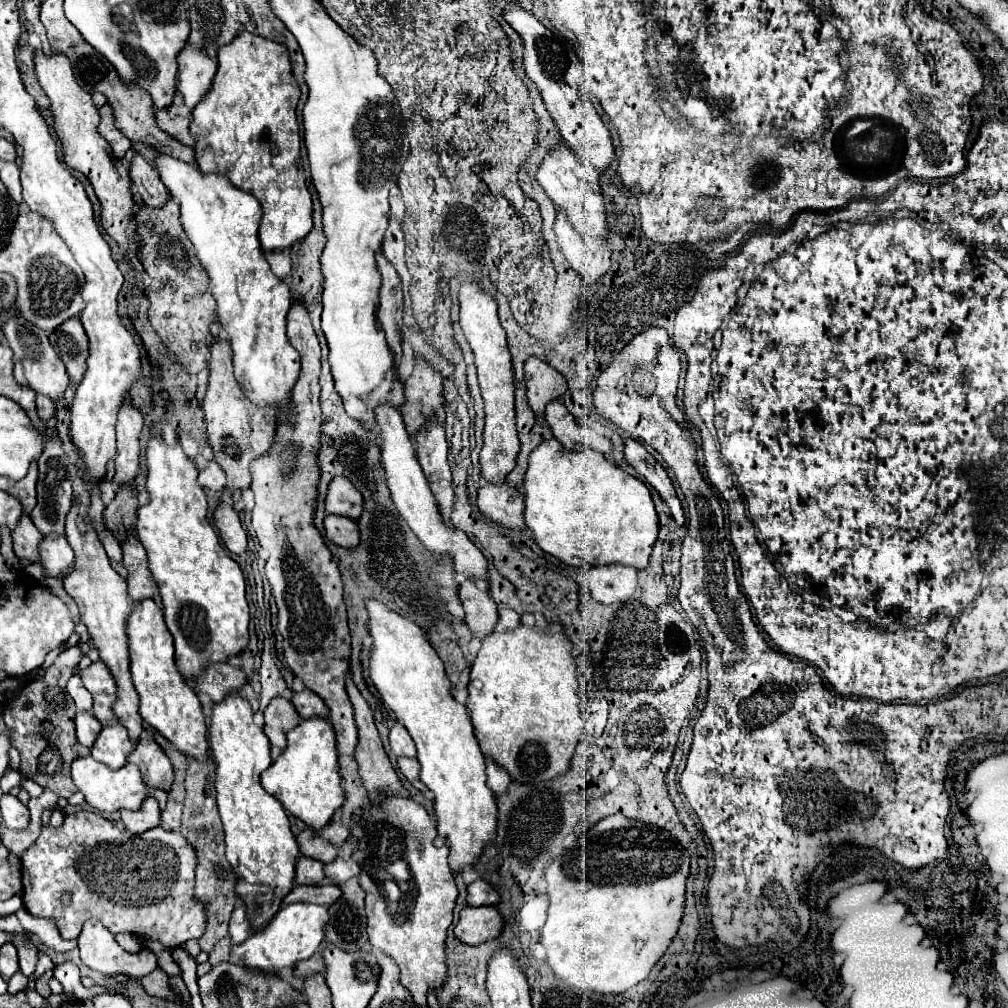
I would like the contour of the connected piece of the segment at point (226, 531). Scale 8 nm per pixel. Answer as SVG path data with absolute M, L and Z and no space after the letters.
M220 503L216 507L214 525L218 527L220 537L230 553L242 555L246 551L246 531L240 525L238 513L228 503Z

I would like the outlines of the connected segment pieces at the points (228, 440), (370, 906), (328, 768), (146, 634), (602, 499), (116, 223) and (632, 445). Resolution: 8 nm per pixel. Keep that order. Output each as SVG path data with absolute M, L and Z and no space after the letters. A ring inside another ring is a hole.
M214 339L210 345L208 359L208 389L202 399L202 411L206 419L208 441L214 449L216 463L224 469L228 483L226 487L234 493L250 485L250 461L264 455L274 443L276 435L276 411L274 407L258 407L250 405L250 399L242 393L238 381L232 375L232 349L228 339Z
M386 795L380 803L370 803L358 821L350 827L350 841L358 839L354 847L354 861L360 867L358 883L366 895L368 937L374 947L388 953L400 967L400 981L412 993L414 1001L426 1003L430 989L442 985L446 977L444 941L446 929L452 923L452 911L458 897L456 883L448 865L448 849L438 849L432 841L436 837L436 823L426 813L426 807L410 797ZM394 879L398 887L406 887L406 913L392 913L384 895L384 881Z
M310 717L302 719L288 733L288 747L272 763L270 769L262 773L262 787L274 795L290 815L304 821L310 829L320 831L334 815L334 811L344 803L344 791L340 787L338 775L338 755L336 755L336 737L330 719ZM332 757L336 767L332 767Z
M144 599L136 607L132 607L128 619L128 641L132 681L140 695L140 717L160 735L164 735L182 755L206 763L208 741L202 705L194 687L190 687L190 683L182 677L182 673L176 667L172 635L166 629L160 607L156 607L152 599Z
M558 439L542 441L528 457L528 471L524 475L524 523L532 531L536 545L572 567L594 565L632 565L644 569L658 535L658 515L648 487L610 463L600 451L568 451Z
M34 49L34 63L36 63L36 75L44 89L44 93L50 99L50 109L54 115L54 129L58 139L64 147L64 161L68 167L84 173L102 205L102 225L108 231L110 237L116 239L116 243L122 247L126 255L130 255L130 235L138 243L136 237L136 223L132 219L132 193L130 193L130 177L128 169L120 165L120 161L114 157L110 145L100 137L96 131L100 123L100 115L96 105L92 103L92 97L88 91L84 91L72 73L72 65L64 53L44 53L42 49Z
M628 437L624 441L624 455L626 455L626 461L636 469L636 473L640 473L664 497L664 501L670 507L674 521L678 525L682 525L684 523L684 511L682 511L680 499L676 495L676 489L674 489L666 469L656 461L656 457L652 453L648 453L644 449L644 445L640 441L636 441L632 437Z

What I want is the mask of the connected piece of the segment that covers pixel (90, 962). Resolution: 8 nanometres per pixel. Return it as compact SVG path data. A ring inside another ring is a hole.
M88 919L84 923L78 937L78 949L82 963L104 975L122 973L130 977L144 977L158 967L156 955L148 949L142 949L142 953L136 955L124 951L100 919Z

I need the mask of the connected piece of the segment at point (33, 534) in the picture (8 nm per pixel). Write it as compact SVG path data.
M22 515L16 529L12 531L12 541L14 541L14 553L20 559L40 563L38 555L38 545L44 539L44 535L34 527L32 519L28 515Z

